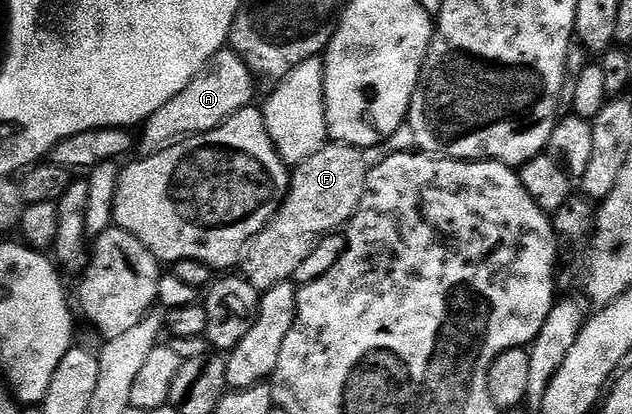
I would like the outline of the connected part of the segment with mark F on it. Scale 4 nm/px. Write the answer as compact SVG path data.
M324 145L313 157L298 164L291 176L291 187L287 190L285 201L279 207L279 212L272 217L269 225L261 229L249 240L243 251L241 260L242 278L249 285L253 285L260 293L273 289L273 285L281 285L294 280L297 269L301 269L301 261L317 249L319 242L327 235L334 235L350 223L355 210L361 205L365 193L365 181L369 170L369 163L363 160L364 152L358 147L346 145Z

